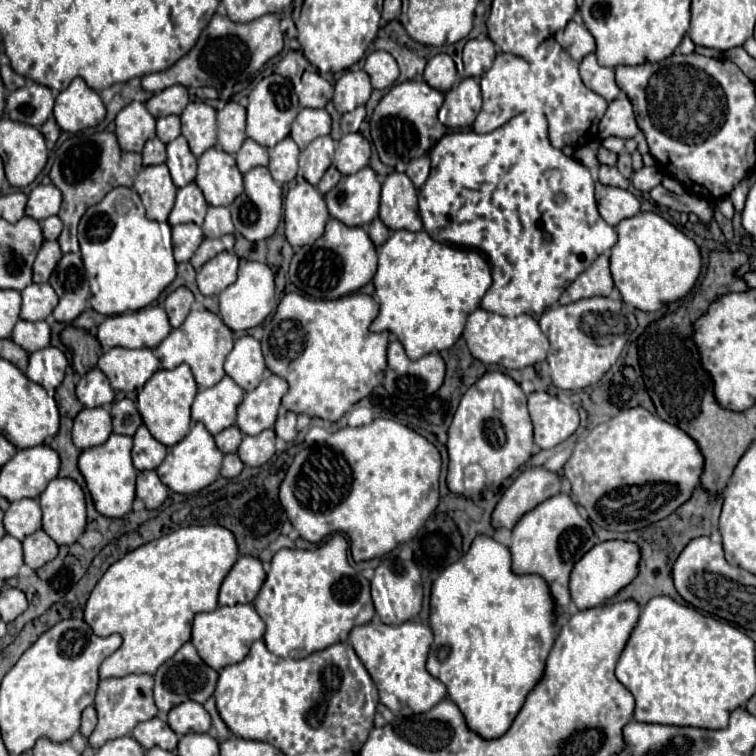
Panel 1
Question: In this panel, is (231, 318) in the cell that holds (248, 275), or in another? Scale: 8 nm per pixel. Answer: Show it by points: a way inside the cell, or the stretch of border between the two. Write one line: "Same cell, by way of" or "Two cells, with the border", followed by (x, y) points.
Same cell, by way of (245, 297)

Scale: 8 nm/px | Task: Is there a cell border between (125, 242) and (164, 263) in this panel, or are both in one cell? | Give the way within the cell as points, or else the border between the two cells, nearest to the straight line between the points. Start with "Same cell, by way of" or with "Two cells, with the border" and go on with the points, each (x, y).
Same cell, by way of (159, 256)

